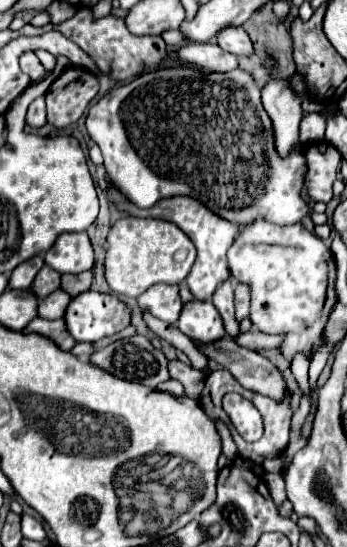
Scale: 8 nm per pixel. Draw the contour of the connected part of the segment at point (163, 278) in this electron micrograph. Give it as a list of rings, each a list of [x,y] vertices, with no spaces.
[[[120,218],[108,232],[106,250],[106,282],[120,296],[138,298],[152,284],[180,284],[196,260],[192,240],[168,220],[154,218]]]

